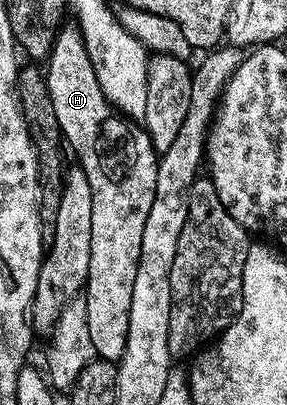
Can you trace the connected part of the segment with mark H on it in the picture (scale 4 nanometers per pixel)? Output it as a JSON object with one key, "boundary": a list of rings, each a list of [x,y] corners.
{"boundary":[[[65,24],[57,31],[57,39],[54,40],[53,50],[47,59],[47,69],[45,70],[45,83],[49,85],[51,92],[51,104],[55,104],[55,117],[59,120],[59,128],[67,146],[70,146],[78,154],[79,165],[83,172],[87,172],[87,180],[91,184],[91,264],[89,265],[89,275],[85,281],[83,297],[87,308],[87,328],[91,331],[91,344],[93,353],[101,360],[119,360],[123,356],[123,350],[127,348],[127,322],[131,316],[131,286],[135,284],[135,268],[139,268],[139,248],[143,244],[143,224],[147,224],[147,212],[151,212],[151,204],[155,200],[155,176],[157,175],[157,164],[159,155],[154,150],[149,133],[144,125],[138,124],[134,119],[125,117],[118,112],[103,96],[103,88],[99,88],[99,80],[95,76],[95,68],[91,64],[91,56],[87,56],[87,48],[80,30],[76,25]]]}

